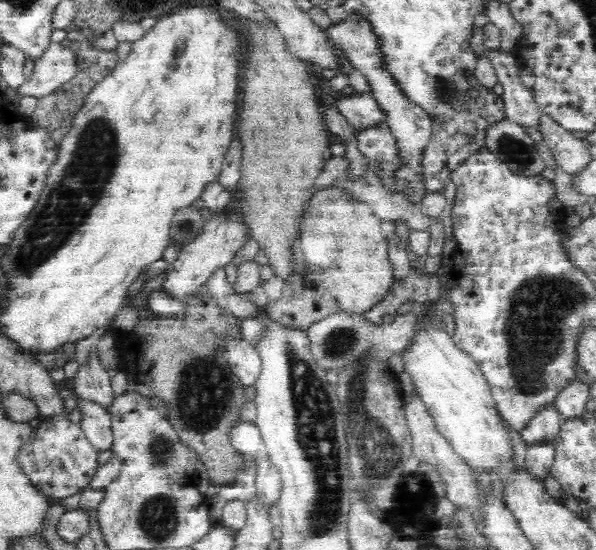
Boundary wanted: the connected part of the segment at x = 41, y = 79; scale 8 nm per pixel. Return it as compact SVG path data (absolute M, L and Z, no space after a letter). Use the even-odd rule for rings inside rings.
M50 43L44 54L34 60L34 70L30 80L17 88L20 97L50 96L56 89L77 76L76 57L68 47L60 43Z

